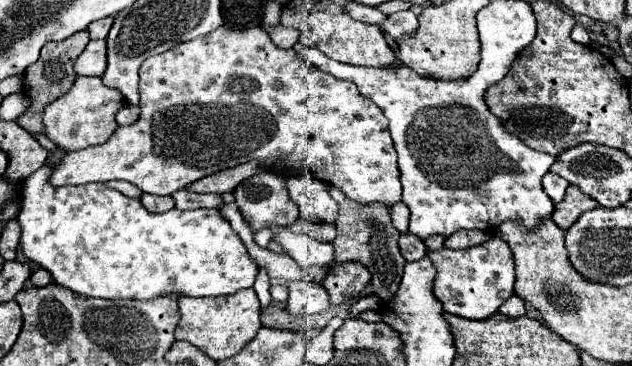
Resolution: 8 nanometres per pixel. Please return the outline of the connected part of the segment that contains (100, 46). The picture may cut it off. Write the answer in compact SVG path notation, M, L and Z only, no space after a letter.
M90 41L86 49L82 51L80 59L74 63L74 71L78 75L98 75L102 77L106 73L106 61L108 59L108 49L106 41Z

